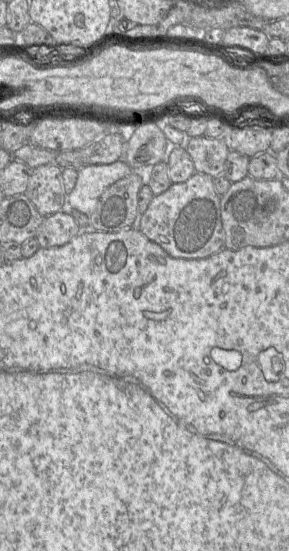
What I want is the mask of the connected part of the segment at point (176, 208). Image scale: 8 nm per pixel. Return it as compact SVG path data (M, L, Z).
M195 171L187 181L172 183L165 192L154 195L141 215L139 230L174 258L202 259L225 249L221 196L215 190L213 179Z

